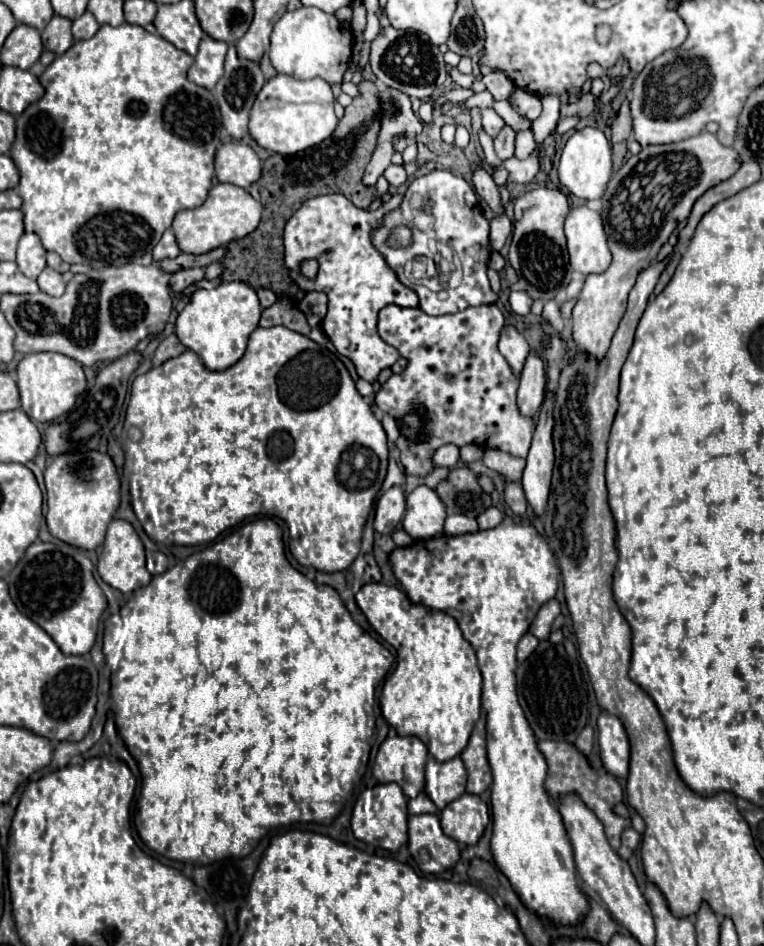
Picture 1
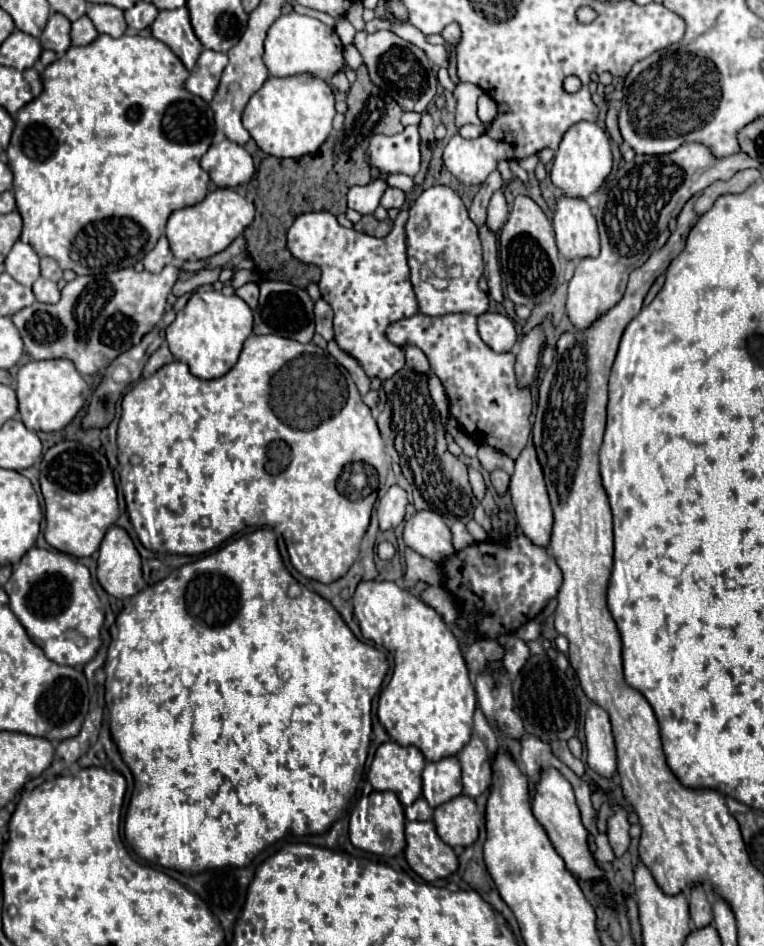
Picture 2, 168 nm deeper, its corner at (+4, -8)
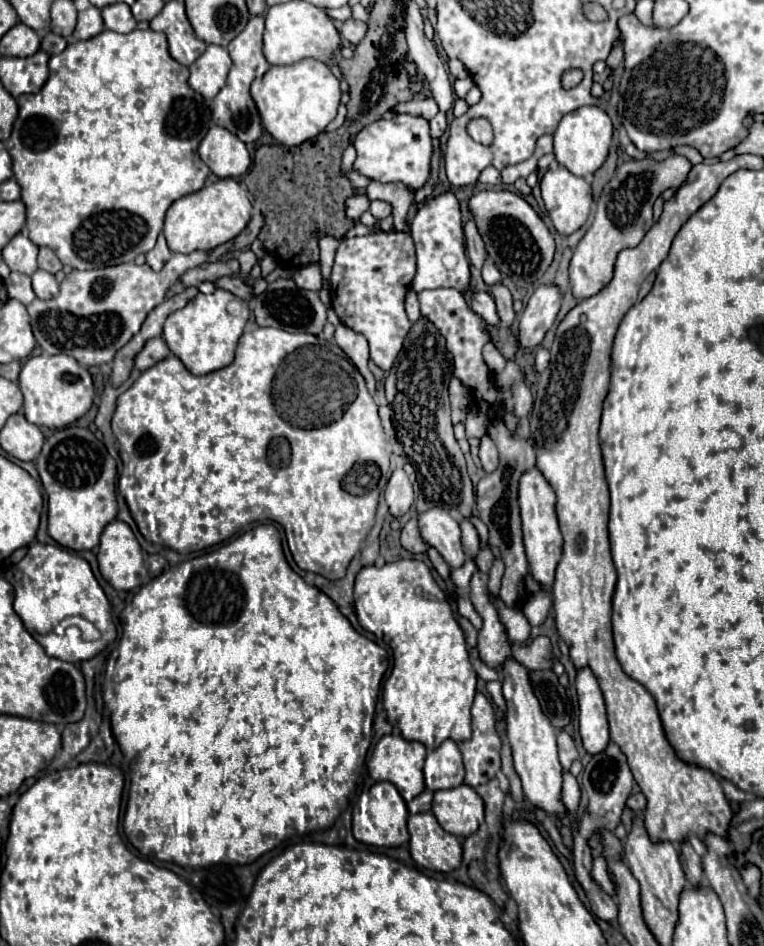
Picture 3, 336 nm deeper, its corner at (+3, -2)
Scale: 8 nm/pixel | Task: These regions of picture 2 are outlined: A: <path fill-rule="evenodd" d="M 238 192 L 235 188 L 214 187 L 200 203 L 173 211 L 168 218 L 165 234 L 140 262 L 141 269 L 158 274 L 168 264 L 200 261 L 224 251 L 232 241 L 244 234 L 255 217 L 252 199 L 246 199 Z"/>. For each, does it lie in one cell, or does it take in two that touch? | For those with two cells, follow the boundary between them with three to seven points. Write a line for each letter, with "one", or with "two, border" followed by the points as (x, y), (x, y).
A: two, border (165, 234), (169, 249), (177, 261)

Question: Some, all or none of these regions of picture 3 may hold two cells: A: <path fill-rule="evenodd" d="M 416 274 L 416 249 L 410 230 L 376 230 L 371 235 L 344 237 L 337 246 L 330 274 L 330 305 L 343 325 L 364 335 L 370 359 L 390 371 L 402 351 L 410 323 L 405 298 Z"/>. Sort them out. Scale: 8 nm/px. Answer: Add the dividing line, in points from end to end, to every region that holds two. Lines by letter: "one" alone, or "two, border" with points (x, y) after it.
A: one

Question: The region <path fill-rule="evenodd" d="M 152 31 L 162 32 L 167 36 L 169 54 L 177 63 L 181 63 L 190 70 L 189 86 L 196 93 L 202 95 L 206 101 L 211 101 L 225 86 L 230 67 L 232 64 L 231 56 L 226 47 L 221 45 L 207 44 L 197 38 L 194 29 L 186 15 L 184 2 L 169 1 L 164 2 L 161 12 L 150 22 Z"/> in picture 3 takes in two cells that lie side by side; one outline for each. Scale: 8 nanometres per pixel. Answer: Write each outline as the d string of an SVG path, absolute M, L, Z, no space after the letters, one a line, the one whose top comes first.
M164 2L161 12L150 22L150 29L167 36L169 54L184 67L190 67L207 48L207 43L195 35L184 2Z
M207 44L205 52L188 67L189 86L210 102L225 86L231 64L226 47Z

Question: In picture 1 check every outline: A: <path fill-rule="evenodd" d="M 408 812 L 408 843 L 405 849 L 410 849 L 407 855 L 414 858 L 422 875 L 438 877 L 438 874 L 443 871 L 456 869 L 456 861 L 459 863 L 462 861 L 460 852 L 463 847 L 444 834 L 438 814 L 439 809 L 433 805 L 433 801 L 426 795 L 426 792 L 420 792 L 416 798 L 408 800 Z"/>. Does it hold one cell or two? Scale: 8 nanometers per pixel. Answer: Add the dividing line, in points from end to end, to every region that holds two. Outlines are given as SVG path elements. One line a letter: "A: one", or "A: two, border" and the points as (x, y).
A: two, border (437, 813), (422, 812), (409, 814)

